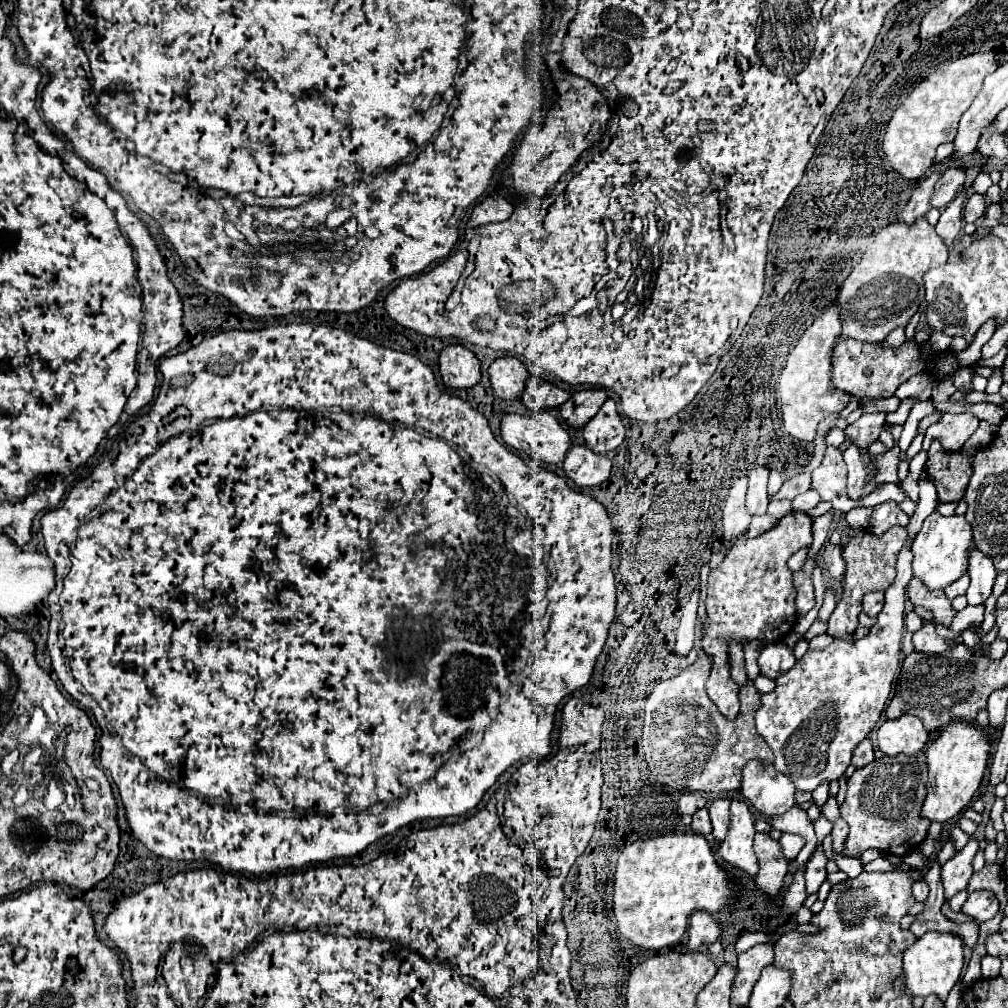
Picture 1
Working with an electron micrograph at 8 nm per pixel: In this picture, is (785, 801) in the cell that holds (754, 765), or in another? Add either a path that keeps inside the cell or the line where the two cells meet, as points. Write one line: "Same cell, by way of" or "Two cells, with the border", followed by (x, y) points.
Same cell, by way of (762, 782)

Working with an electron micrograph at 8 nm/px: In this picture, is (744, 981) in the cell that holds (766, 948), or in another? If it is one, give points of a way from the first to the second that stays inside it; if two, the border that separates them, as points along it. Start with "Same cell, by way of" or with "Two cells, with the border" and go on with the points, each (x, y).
Same cell, by way of (754, 964)

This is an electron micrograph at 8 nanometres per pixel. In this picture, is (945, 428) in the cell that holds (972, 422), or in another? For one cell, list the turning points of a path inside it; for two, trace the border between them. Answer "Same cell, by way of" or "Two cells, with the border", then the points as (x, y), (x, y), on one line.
Same cell, by way of (959, 427)

